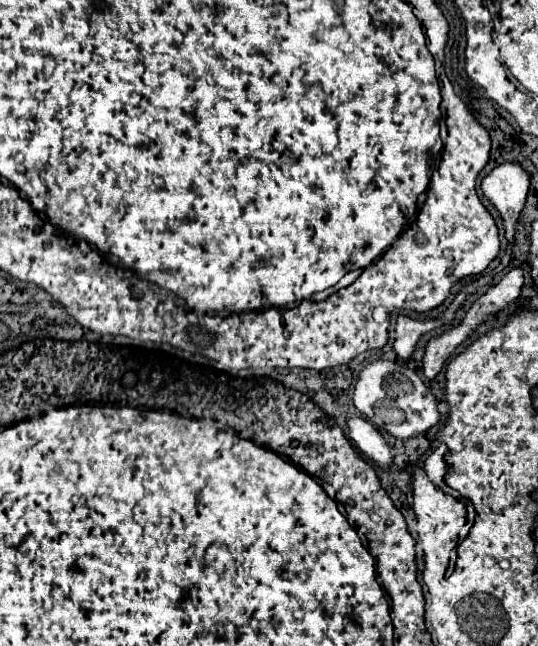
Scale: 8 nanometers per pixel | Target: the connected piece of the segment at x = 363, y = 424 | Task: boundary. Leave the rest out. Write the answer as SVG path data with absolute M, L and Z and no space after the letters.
M351 417L347 419L347 427L349 427L349 439L357 445L357 449L365 457L373 459L379 467L391 465L391 459L393 459L391 447L381 437L381 433L375 429L375 425L371 425L363 417Z

